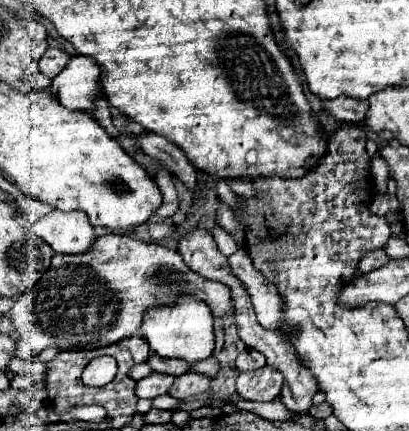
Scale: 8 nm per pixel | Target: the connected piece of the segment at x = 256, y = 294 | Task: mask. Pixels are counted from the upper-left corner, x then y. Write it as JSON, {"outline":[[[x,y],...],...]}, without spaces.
{"outline":[[[239,248],[229,260],[229,270],[239,278],[243,288],[249,292],[251,304],[257,312],[257,320],[263,328],[281,330],[281,298],[277,294],[277,288],[267,284],[267,280],[251,266],[251,260],[243,248]]]}

